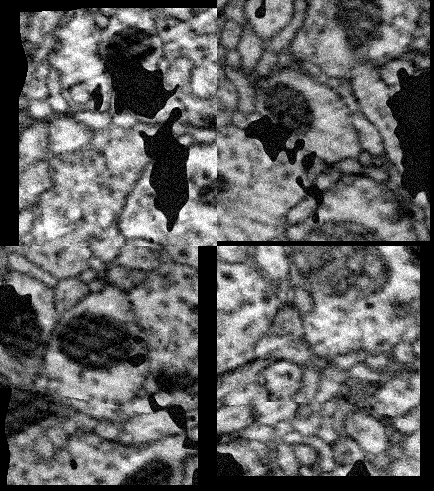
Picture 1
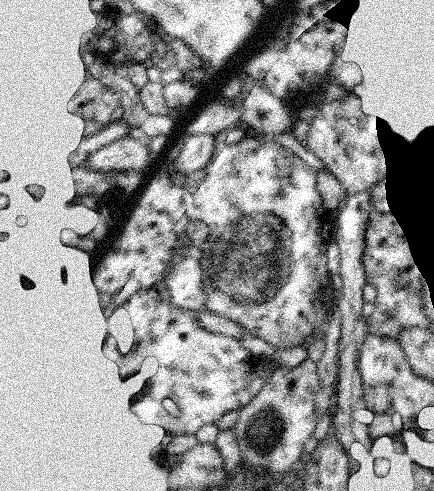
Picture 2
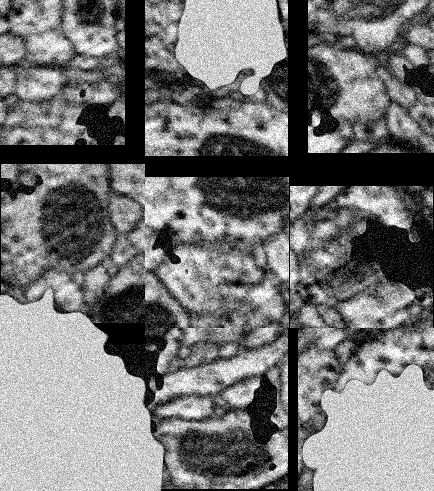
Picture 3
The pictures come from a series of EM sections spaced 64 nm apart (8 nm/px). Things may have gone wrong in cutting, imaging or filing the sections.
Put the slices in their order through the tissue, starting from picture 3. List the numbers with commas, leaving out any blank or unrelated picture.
3, 1, 2

